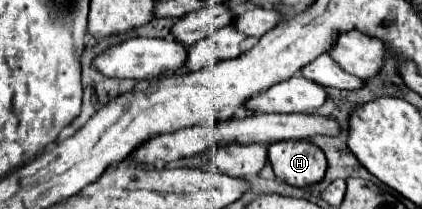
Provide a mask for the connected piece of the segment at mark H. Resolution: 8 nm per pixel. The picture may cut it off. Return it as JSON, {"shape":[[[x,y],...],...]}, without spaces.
{"shape":[[[281,141],[267,147],[269,163],[277,177],[293,187],[305,187],[321,181],[327,169],[323,151],[311,141]]]}

